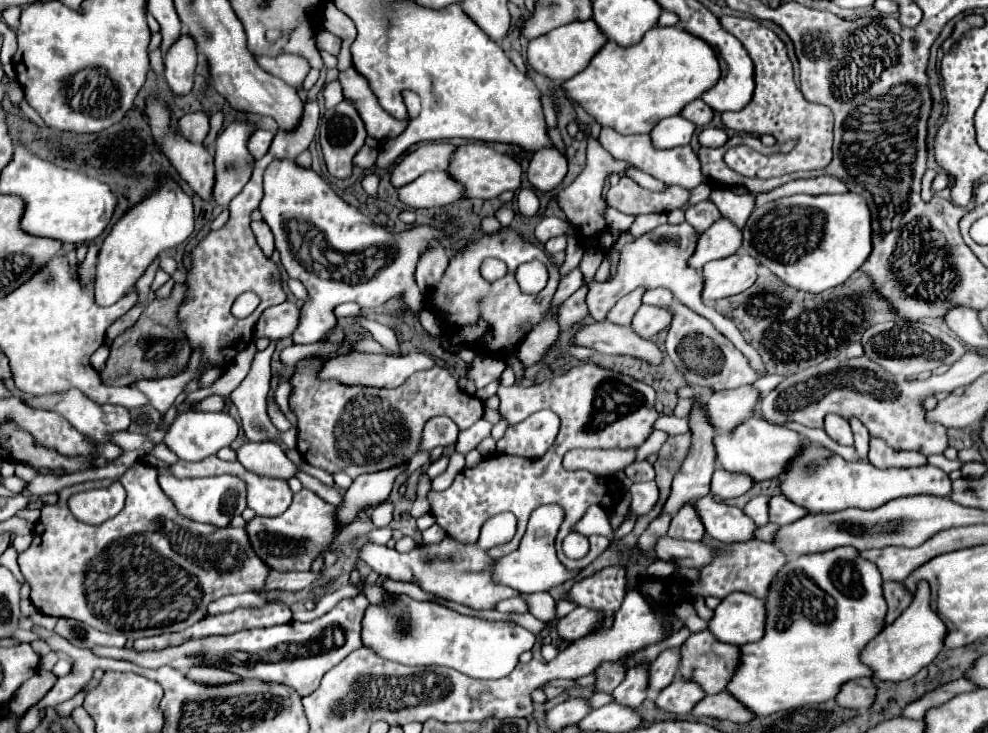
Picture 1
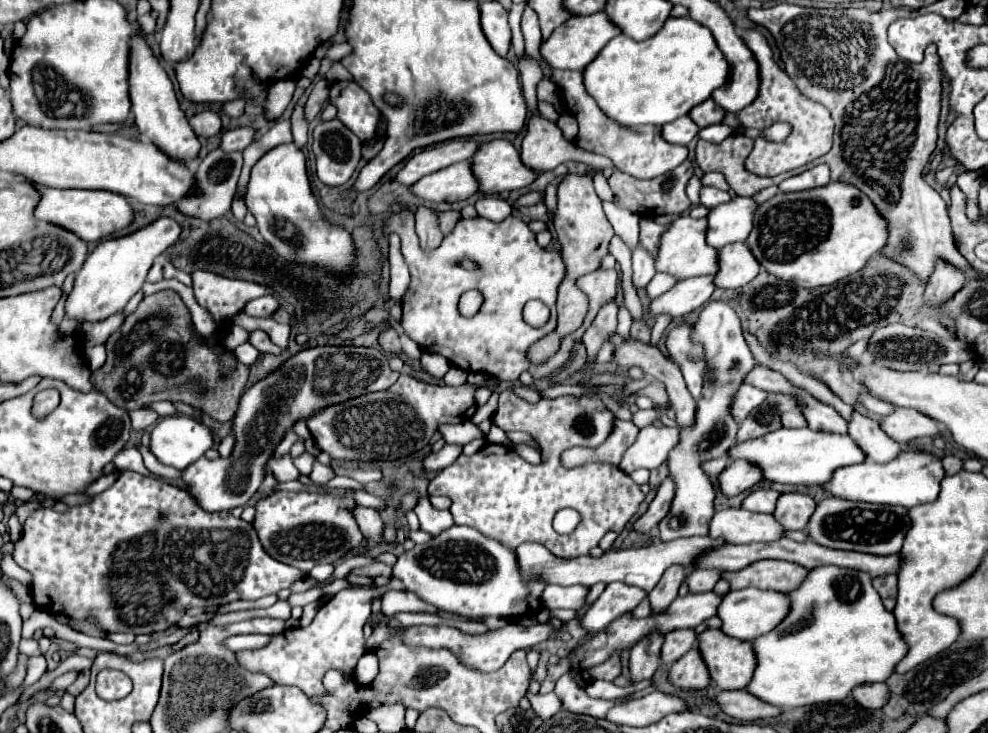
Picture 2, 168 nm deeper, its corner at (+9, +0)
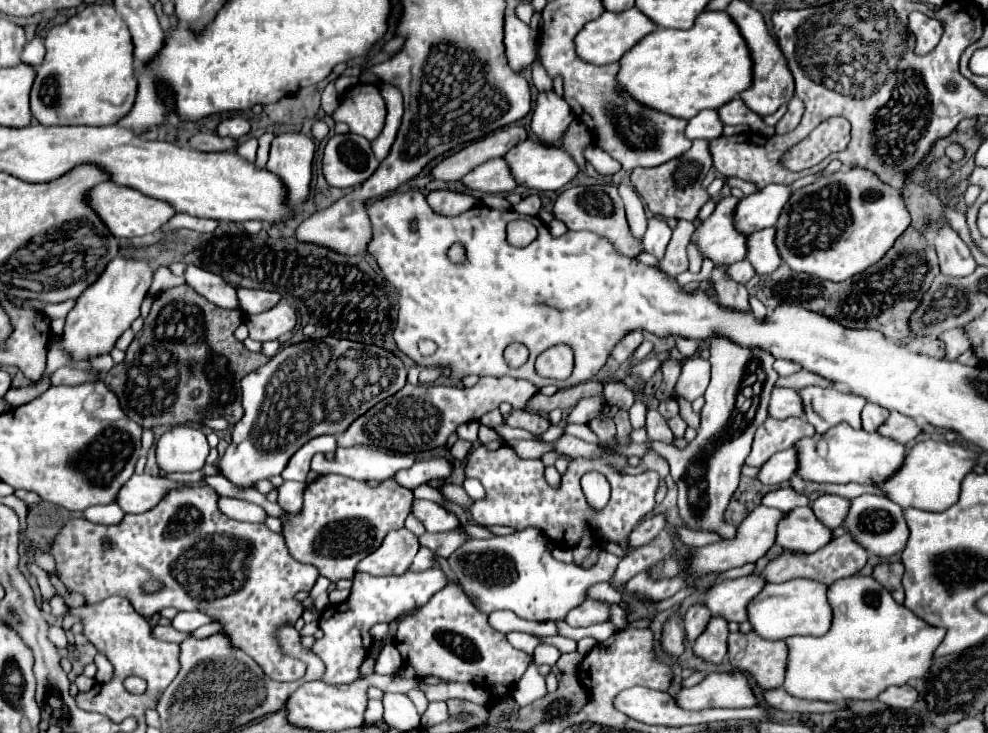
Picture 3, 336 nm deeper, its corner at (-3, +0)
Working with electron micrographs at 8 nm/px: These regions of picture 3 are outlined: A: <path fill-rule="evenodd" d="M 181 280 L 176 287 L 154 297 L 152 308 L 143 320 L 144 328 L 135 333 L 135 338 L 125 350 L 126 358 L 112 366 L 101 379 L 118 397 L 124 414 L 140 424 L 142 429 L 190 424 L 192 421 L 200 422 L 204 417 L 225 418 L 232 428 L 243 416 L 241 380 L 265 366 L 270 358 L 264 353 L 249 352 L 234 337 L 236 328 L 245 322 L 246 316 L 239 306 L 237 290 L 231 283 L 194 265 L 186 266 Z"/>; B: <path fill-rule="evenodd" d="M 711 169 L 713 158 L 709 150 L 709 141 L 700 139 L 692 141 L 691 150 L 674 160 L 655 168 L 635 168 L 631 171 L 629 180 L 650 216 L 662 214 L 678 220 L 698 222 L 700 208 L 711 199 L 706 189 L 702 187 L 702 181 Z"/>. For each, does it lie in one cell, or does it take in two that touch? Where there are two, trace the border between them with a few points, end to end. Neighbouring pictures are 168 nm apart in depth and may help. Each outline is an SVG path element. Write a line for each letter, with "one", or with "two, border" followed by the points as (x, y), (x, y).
A: two, border (182, 282), (187, 283), (196, 292), (220, 307), (241, 311)
B: one

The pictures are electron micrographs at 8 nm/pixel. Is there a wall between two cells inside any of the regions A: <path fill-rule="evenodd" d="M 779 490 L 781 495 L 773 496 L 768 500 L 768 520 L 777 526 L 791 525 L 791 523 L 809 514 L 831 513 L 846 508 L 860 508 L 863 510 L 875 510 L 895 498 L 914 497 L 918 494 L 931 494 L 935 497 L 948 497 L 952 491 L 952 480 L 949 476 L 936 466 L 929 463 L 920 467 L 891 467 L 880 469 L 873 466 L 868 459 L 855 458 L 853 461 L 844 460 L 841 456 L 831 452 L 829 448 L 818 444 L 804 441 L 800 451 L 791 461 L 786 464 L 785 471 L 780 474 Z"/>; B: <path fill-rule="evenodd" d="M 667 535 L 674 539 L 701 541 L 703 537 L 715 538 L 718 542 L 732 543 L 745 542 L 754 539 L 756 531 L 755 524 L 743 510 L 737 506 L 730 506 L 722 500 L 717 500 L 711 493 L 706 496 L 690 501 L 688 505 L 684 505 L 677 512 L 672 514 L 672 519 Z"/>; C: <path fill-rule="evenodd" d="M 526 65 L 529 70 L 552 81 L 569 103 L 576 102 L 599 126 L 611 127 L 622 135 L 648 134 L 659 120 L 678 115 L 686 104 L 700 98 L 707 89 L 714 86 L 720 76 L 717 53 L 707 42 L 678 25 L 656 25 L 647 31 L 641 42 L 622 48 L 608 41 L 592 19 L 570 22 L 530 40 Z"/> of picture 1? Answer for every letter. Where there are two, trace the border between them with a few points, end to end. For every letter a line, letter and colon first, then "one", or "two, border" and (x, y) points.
A: two, border (781, 495), (801, 505), (808, 512)
B: two, border (688, 504), (693, 507), (698, 515), (706, 534)
C: two, border (608, 41), (590, 58), (584, 68), (555, 84)

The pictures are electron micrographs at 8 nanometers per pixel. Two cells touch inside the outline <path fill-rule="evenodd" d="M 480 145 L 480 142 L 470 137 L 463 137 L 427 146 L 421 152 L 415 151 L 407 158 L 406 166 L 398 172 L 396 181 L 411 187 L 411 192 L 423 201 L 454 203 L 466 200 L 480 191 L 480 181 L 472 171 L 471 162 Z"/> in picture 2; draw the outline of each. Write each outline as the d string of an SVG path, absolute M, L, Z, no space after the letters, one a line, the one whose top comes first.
M463 137L427 146L427 149L421 152L415 151L407 158L406 166L398 172L396 181L412 187L418 180L437 170L443 170L457 162L471 160L480 149L480 145L480 142L471 140L470 137Z
M471 160L457 162L429 174L411 187L411 192L423 201L434 203L466 200L480 191L480 181L472 171Z

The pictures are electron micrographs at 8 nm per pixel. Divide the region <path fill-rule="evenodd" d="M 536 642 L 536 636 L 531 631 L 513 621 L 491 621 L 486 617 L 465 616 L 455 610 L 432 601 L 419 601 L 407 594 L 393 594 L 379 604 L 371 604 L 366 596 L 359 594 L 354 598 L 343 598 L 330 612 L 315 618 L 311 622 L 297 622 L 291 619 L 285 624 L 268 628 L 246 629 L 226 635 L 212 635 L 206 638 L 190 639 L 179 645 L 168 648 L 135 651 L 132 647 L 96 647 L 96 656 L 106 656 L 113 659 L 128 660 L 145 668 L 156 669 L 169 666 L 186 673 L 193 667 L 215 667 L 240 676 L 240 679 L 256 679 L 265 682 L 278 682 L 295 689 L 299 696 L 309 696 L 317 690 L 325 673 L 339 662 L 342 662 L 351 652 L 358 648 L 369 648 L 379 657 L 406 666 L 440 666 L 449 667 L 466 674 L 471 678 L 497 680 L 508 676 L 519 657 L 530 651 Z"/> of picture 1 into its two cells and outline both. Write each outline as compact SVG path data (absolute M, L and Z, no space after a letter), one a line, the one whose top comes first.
M393 594L379 604L369 604L362 618L362 644L379 657L406 666L449 667L471 678L497 680L508 676L519 657L530 651L536 636L513 621L491 621L465 616L432 601L419 601L407 594Z
M366 596L343 598L330 612L311 622L291 619L285 624L268 628L246 629L226 635L190 639L168 648L135 651L132 647L96 647L96 656L128 660L145 668L169 666L186 673L193 667L215 667L240 676L240 679L256 679L278 682L295 689L299 696L309 696L317 690L325 673L351 652L362 648L362 618L369 606Z

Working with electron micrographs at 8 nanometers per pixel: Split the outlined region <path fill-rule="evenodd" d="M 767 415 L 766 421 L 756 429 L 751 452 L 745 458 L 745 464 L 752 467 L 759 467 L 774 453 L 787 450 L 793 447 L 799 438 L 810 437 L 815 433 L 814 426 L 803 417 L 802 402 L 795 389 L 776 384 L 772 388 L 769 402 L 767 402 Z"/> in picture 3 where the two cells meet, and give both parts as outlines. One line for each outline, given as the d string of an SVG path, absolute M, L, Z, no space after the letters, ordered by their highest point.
M776 384L772 388L769 402L767 402L767 415L780 420L803 417L802 402L795 389Z
M768 417L756 429L751 452L745 458L745 464L759 467L774 453L793 447L799 438L810 437L814 433L814 426L804 417L790 417L783 420Z

